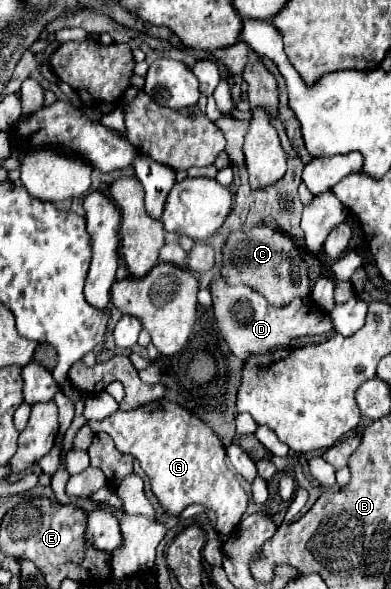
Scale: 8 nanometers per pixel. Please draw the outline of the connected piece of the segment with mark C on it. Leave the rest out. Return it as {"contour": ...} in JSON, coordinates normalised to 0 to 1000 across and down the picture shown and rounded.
{"contour":[[[688,384],[591,397],[570,421],[570,438],[581,438],[581,445],[565,465],[586,486],[627,482],[652,496],[668,496],[668,503],[678,503],[678,509],[688,509],[688,516],[708,523],[734,520],[754,503],[780,506],[790,499],[785,448],[770,441],[760,418],[744,404],[724,401],[719,394]]]}

